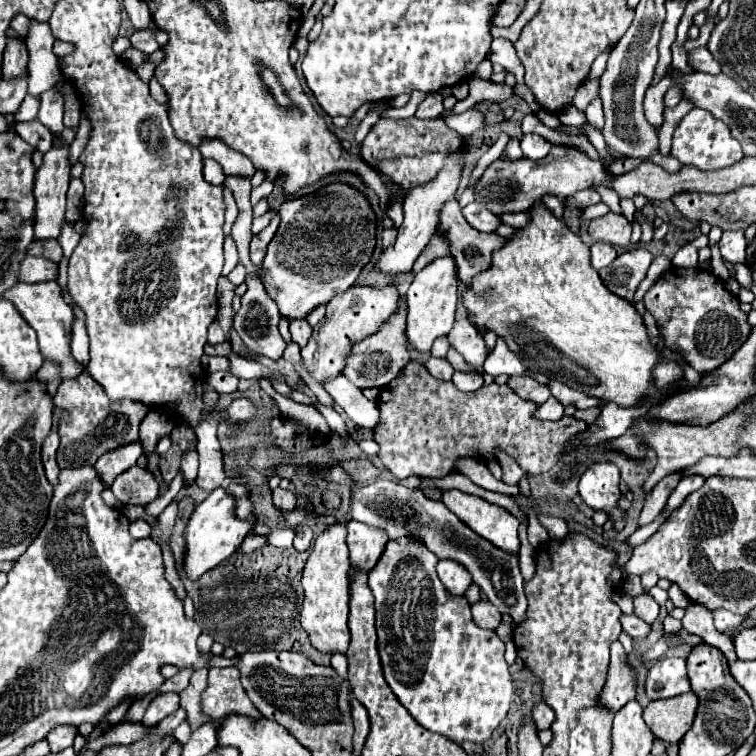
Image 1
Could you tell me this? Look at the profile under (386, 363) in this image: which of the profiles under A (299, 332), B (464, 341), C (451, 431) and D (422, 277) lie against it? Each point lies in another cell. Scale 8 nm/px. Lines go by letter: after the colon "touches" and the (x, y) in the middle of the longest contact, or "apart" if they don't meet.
A: apart
B: apart
C: touches (390, 381)
D: touches (405, 322)

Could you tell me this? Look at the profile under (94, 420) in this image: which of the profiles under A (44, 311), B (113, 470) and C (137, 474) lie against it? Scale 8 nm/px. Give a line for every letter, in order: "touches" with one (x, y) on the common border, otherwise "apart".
A: touches (72, 378)
B: touches (113, 448)
C: apart

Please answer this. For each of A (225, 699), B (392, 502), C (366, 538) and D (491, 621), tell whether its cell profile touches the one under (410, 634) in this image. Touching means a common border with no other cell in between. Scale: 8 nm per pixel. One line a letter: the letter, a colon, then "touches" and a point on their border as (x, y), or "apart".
A: apart
B: touches (421, 545)
C: touches (379, 558)
D: touches (476, 623)

